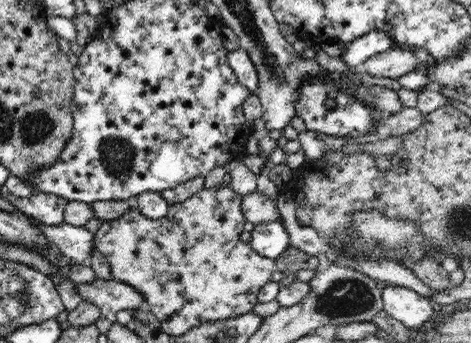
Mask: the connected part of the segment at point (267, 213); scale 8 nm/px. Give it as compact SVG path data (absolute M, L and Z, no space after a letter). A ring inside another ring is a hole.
M257 189L242 195L241 204L246 222L256 225L278 221L279 209L276 198L270 198Z

